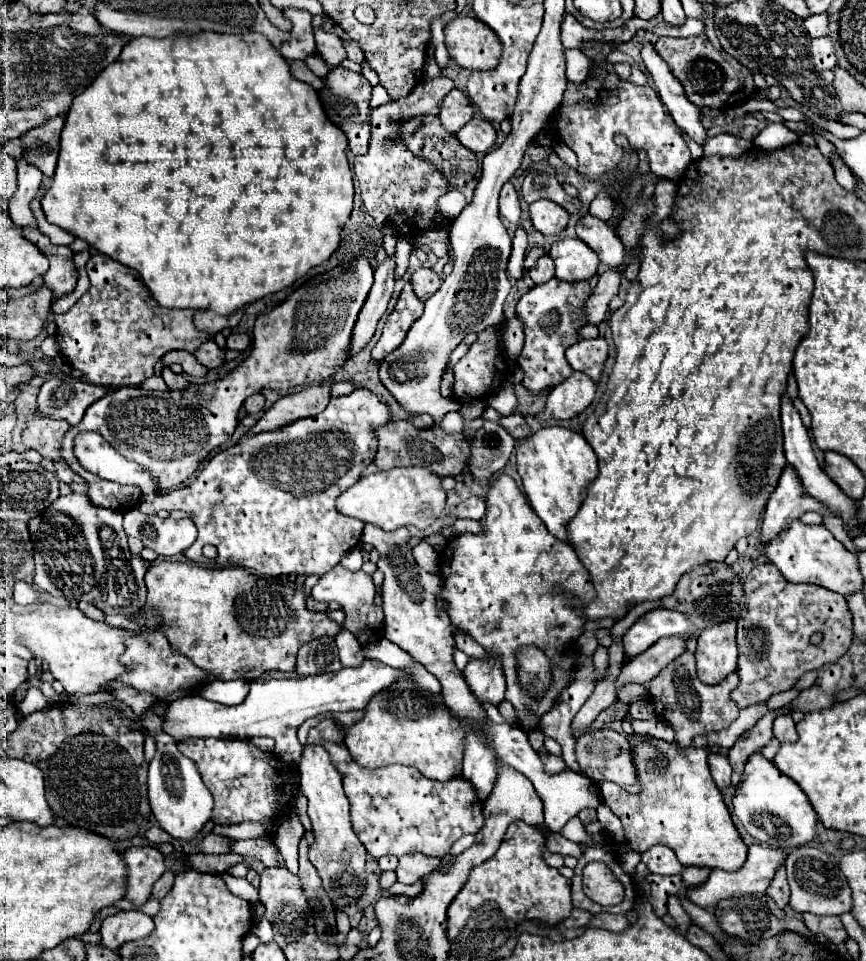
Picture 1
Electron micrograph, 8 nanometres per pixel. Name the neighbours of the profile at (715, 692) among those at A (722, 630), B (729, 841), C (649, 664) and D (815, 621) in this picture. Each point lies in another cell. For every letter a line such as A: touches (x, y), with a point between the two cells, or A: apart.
A: touches (702, 680)
B: touches (680, 746)
C: touches (664, 667)
D: touches (733, 689)

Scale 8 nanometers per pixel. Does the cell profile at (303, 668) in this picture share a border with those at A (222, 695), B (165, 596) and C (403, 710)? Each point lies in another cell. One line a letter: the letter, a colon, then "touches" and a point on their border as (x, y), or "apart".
A: apart
B: touches (307, 643)
C: apart

